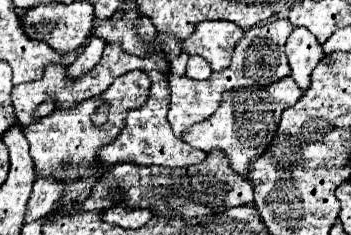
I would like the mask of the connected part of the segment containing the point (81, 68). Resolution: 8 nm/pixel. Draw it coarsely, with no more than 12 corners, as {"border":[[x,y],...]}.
{"border":[[90,36],[82,54],[70,64],[68,76],[90,72],[100,60],[104,42]]}

